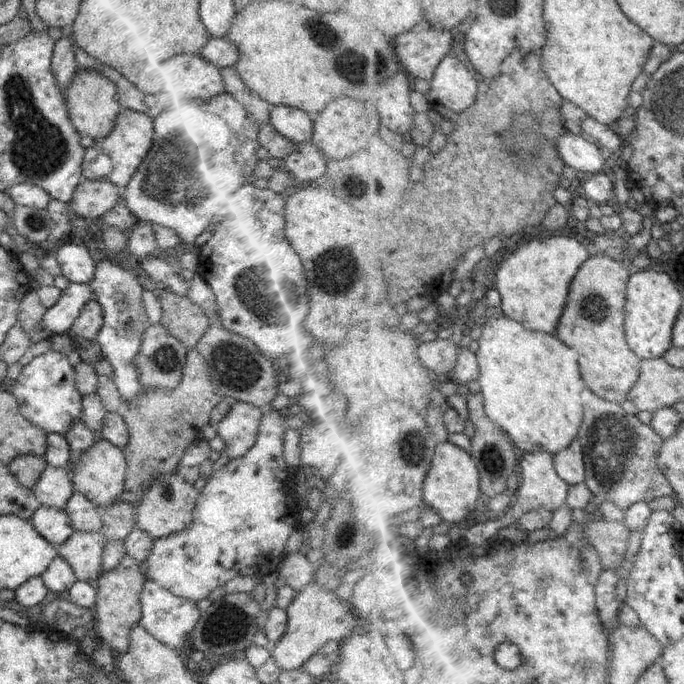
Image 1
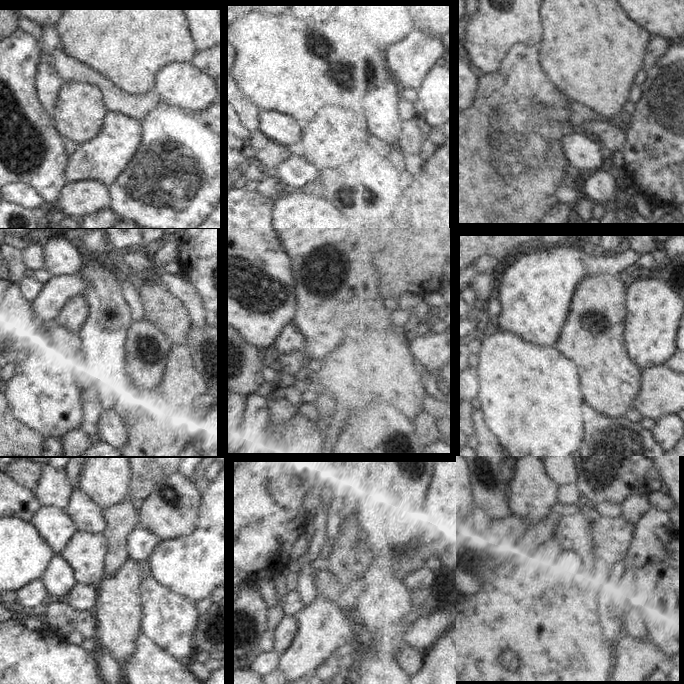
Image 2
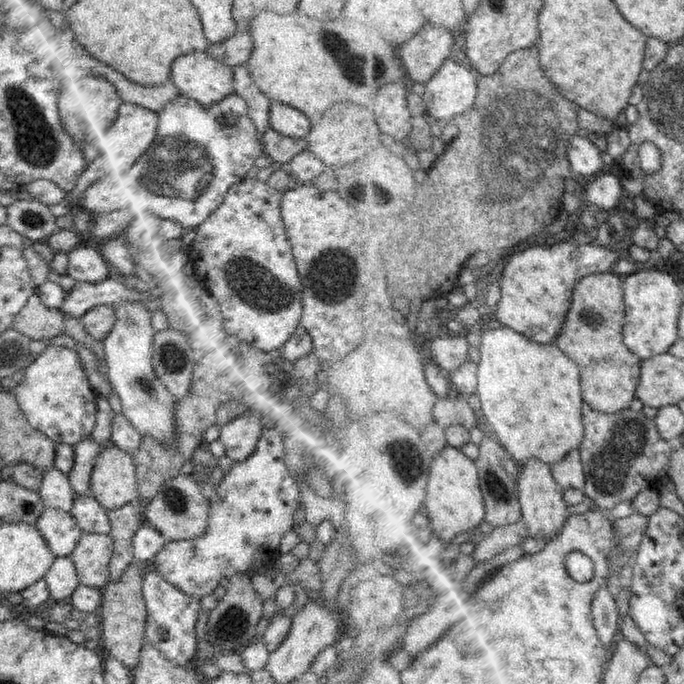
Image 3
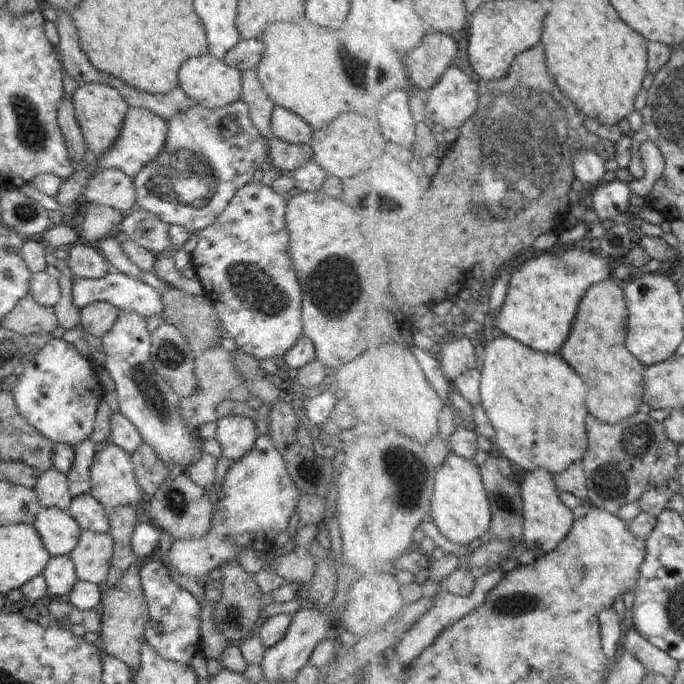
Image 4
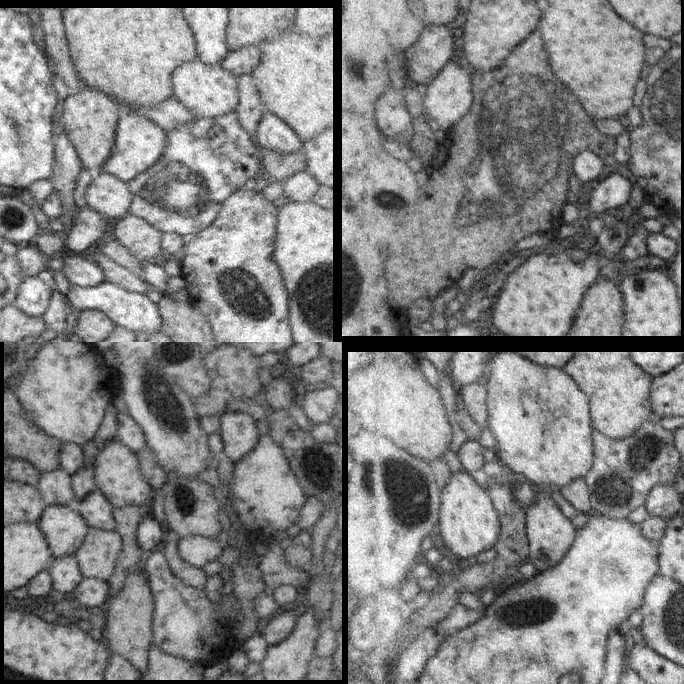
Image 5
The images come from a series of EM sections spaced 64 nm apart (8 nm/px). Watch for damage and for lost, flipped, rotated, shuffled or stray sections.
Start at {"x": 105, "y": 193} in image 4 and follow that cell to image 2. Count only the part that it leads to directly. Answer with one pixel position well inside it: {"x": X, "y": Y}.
{"x": 78, "y": 199}

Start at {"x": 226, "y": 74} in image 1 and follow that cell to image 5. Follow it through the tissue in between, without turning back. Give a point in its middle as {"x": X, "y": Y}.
{"x": 250, "y": 111}

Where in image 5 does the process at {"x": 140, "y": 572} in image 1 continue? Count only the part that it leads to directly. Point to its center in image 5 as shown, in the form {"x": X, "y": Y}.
{"x": 129, "y": 623}

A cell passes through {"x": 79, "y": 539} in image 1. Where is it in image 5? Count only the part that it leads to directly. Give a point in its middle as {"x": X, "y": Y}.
{"x": 97, "y": 559}

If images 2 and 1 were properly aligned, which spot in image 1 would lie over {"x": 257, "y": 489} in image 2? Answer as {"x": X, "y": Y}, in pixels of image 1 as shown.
{"x": 247, "y": 485}

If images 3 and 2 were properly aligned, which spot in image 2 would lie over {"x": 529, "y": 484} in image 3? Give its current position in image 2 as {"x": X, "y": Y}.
{"x": 521, "y": 482}

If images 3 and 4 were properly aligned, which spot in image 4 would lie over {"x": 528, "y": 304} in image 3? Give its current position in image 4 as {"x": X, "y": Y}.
{"x": 531, "y": 309}

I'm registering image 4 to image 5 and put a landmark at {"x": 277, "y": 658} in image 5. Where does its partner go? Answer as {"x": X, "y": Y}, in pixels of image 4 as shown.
{"x": 274, "y": 663}

